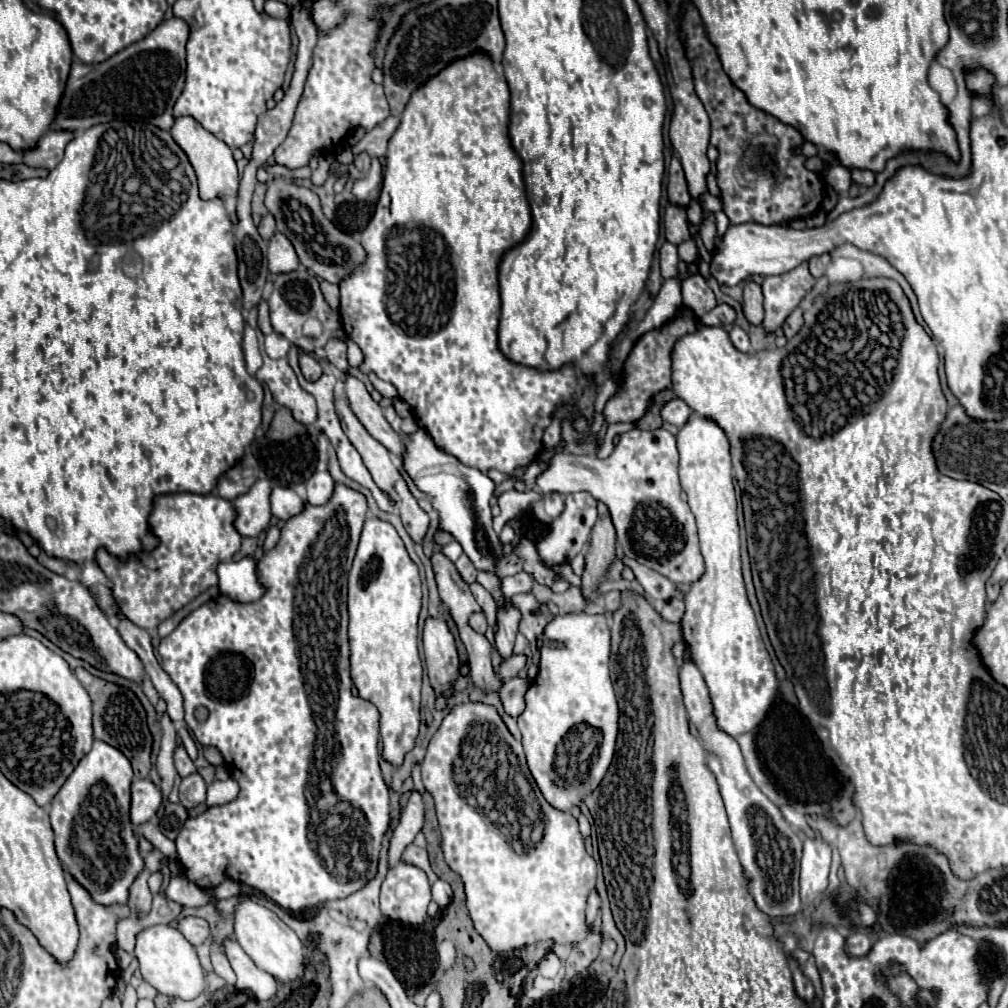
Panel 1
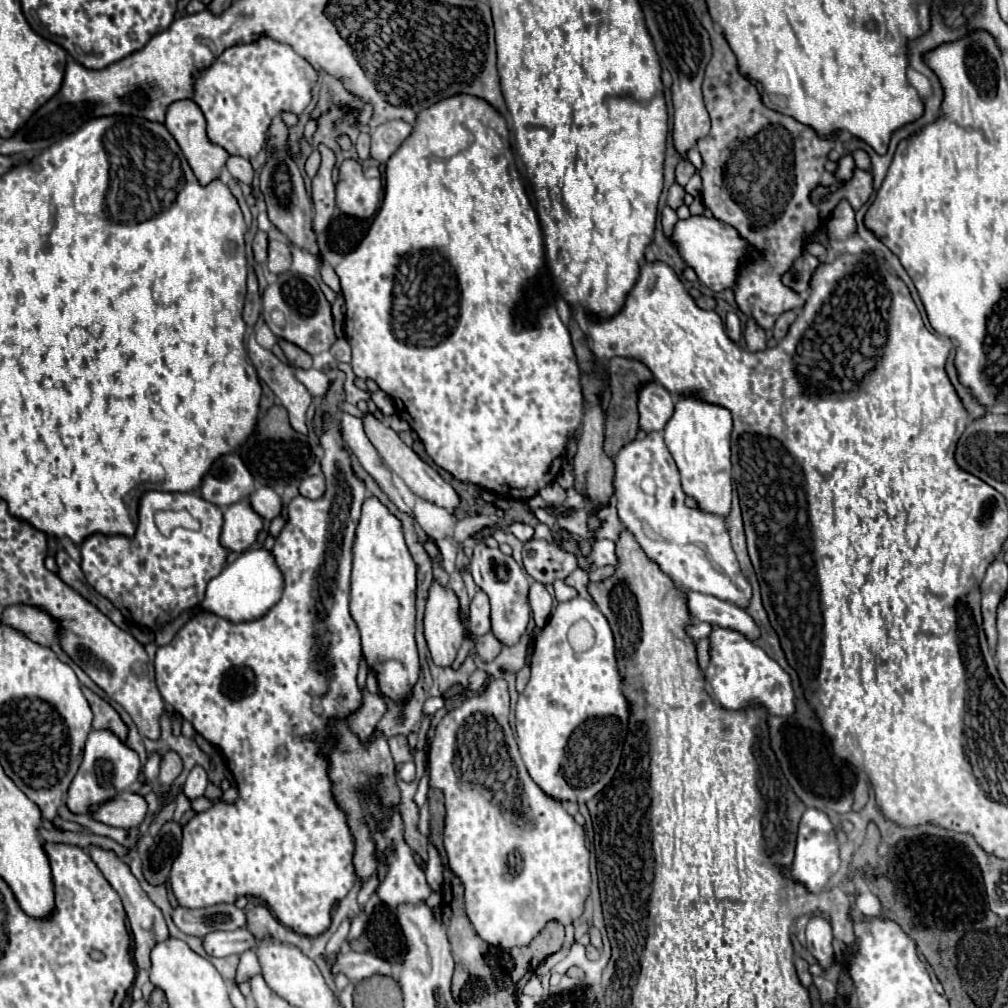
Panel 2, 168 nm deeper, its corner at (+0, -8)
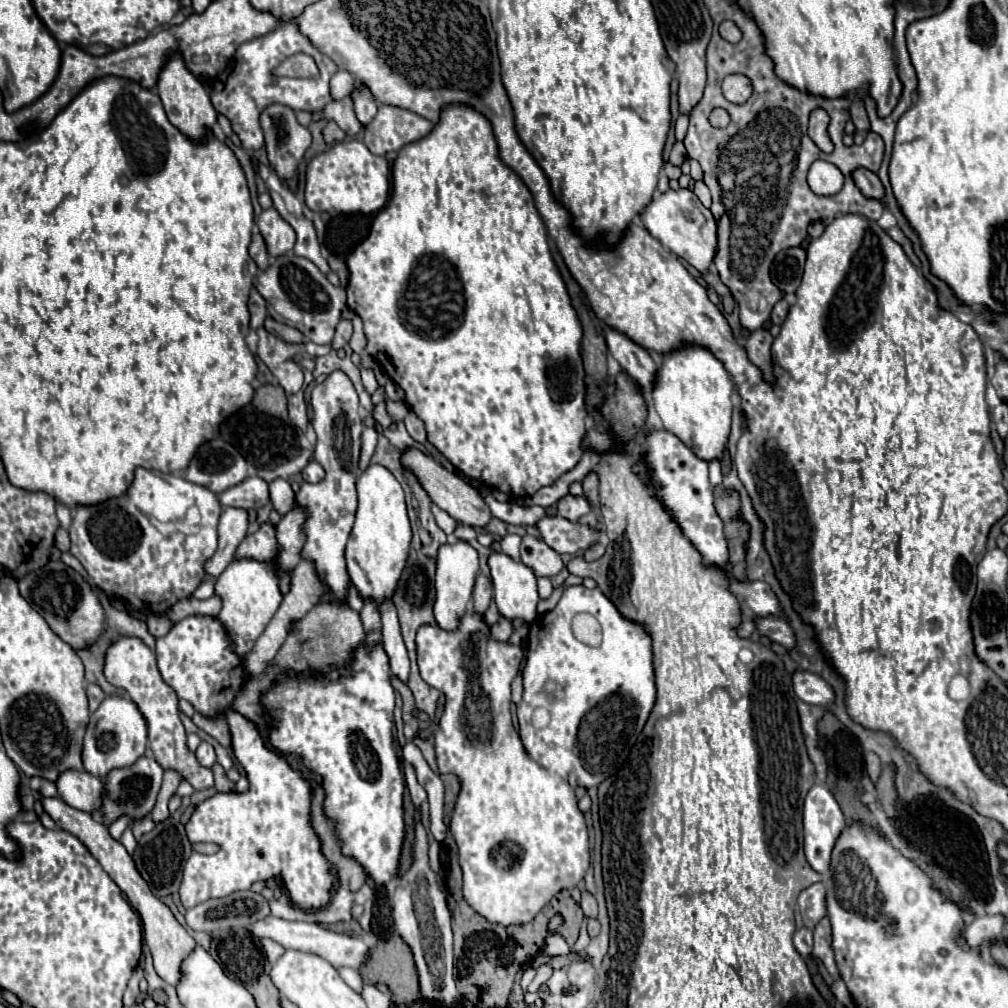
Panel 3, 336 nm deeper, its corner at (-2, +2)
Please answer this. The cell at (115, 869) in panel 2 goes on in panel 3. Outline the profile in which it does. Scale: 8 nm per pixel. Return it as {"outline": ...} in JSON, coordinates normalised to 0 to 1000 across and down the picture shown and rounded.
{"outline":[[[41,791],[41,799],[45,803],[45,807],[57,816],[57,820],[61,820],[63,824],[68,824],[70,828],[74,828],[86,842],[88,846],[100,856],[100,860],[106,864],[106,868],[116,876],[116,880],[126,888],[130,900],[138,906],[140,916],[142,916],[142,932],[152,947],[152,955],[154,955],[154,963],[156,967],[166,973],[168,977],[176,977],[180,971],[180,957],[182,953],[191,945],[193,941],[193,934],[191,930],[176,916],[176,912],[172,910],[172,906],[168,904],[168,900],[156,892],[150,882],[146,880],[146,876],[142,876],[142,870],[138,868],[138,864],[134,864],[134,856],[130,856],[128,846],[124,844],[124,840],[114,834],[106,820],[102,820],[102,816],[98,816],[90,807],[78,805],[66,797],[63,797],[59,791]]]}

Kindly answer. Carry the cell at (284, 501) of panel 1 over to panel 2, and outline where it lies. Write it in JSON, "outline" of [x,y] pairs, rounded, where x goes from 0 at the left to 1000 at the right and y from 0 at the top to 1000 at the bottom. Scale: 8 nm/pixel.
{"outline":[[[259,483],[247,493],[251,505],[265,517],[277,513],[281,509],[281,497],[279,491],[273,489],[269,483]]]}

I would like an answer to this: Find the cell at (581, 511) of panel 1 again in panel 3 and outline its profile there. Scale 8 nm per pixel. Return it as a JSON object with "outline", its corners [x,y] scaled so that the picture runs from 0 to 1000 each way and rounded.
{"outline":[[[527,531],[519,533],[517,557],[531,568],[531,572],[549,572],[559,564],[559,557],[555,549],[543,543],[539,535],[533,535]]]}

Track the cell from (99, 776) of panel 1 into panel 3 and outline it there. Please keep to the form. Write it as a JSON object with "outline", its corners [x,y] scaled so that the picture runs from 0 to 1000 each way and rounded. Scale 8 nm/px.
{"outline":[[[108,689],[102,693],[98,703],[90,709],[82,737],[82,759],[94,771],[106,769],[114,761],[128,761],[144,747],[146,741],[146,715],[138,701],[120,689]]]}

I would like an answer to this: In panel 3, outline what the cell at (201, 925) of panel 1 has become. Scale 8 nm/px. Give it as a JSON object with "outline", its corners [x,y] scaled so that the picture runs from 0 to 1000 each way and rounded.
{"outline":[[[265,910],[265,912],[259,912],[251,918],[251,924],[249,924],[253,930],[267,930],[275,936],[279,936],[281,939],[285,941],[295,941],[295,943],[305,943],[305,945],[313,945],[320,951],[324,951],[332,961],[344,957],[344,959],[350,959],[354,961],[360,951],[362,951],[362,936],[360,932],[356,930],[346,930],[346,928],[336,928],[336,926],[330,926],[326,922],[320,922],[318,918],[314,916],[297,916],[297,914],[285,914],[285,912],[277,912],[277,910]]]}

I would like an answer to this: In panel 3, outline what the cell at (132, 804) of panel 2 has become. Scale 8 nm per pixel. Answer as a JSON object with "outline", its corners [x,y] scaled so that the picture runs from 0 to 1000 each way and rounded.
{"outline":[[[66,763],[59,767],[55,779],[57,779],[59,791],[66,799],[86,805],[86,807],[94,807],[94,793],[98,793],[98,781],[100,781],[98,771],[86,765]]]}

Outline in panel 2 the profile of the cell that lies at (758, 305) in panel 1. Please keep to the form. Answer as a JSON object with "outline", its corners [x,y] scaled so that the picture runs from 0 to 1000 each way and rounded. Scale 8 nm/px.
{"outline":[[[747,314],[741,316],[741,324],[739,324],[739,338],[741,338],[741,346],[743,348],[757,348],[761,344],[761,334],[759,328],[751,322],[751,318]]]}

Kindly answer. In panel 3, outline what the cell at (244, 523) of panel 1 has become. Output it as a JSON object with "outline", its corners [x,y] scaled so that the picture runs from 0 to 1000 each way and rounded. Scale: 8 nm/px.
{"outline":[[[225,503],[219,507],[217,515],[217,543],[209,555],[201,559],[201,564],[207,572],[215,574],[225,561],[231,557],[233,543],[243,535],[245,531],[245,507],[237,507],[231,503]]]}

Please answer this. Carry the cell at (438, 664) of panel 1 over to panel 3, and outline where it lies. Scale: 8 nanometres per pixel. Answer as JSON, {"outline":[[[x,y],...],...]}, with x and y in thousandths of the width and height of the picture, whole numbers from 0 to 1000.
{"outline":[[[453,535],[453,537],[441,539],[436,543],[434,570],[432,570],[432,584],[434,584],[432,616],[436,618],[436,622],[447,626],[455,620],[455,614],[459,612],[459,608],[467,596],[467,586],[469,586],[473,568],[475,568],[475,551],[463,537]]]}

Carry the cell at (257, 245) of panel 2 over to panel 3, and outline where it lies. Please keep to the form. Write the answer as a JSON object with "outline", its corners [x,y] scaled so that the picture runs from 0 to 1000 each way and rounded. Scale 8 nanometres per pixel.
{"outline":[[[257,229],[251,231],[251,239],[249,239],[249,243],[247,243],[247,253],[249,253],[251,259],[257,263],[259,269],[263,269],[263,267],[267,265],[267,251],[265,251],[265,247],[263,247],[263,239],[261,239],[261,235],[257,233]]]}

